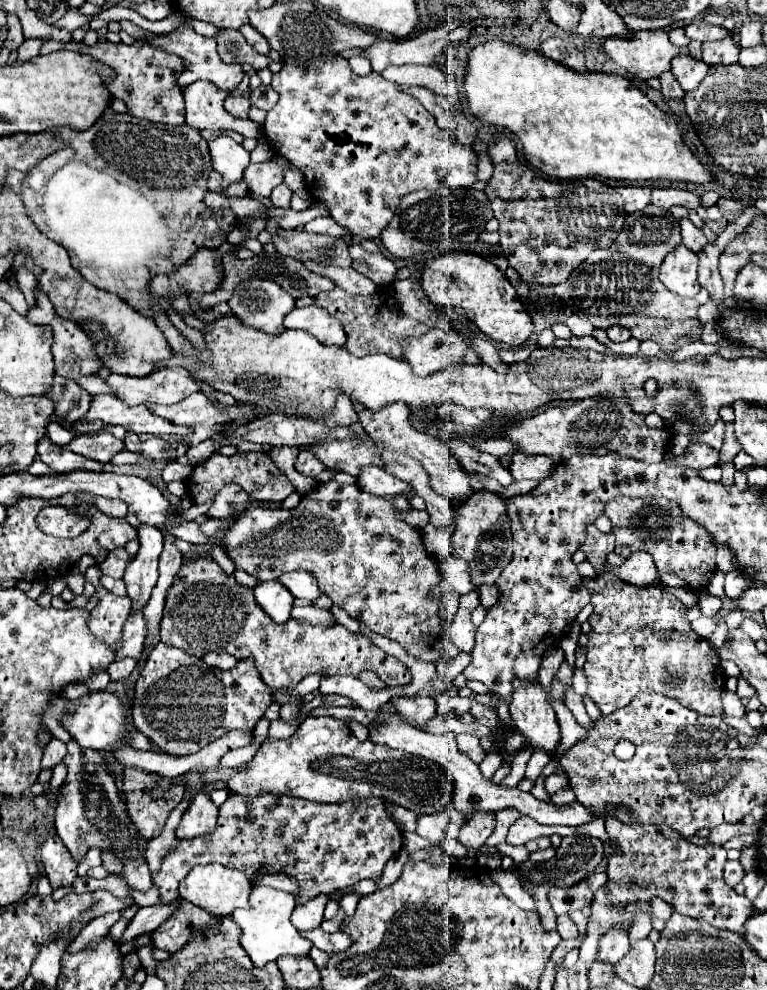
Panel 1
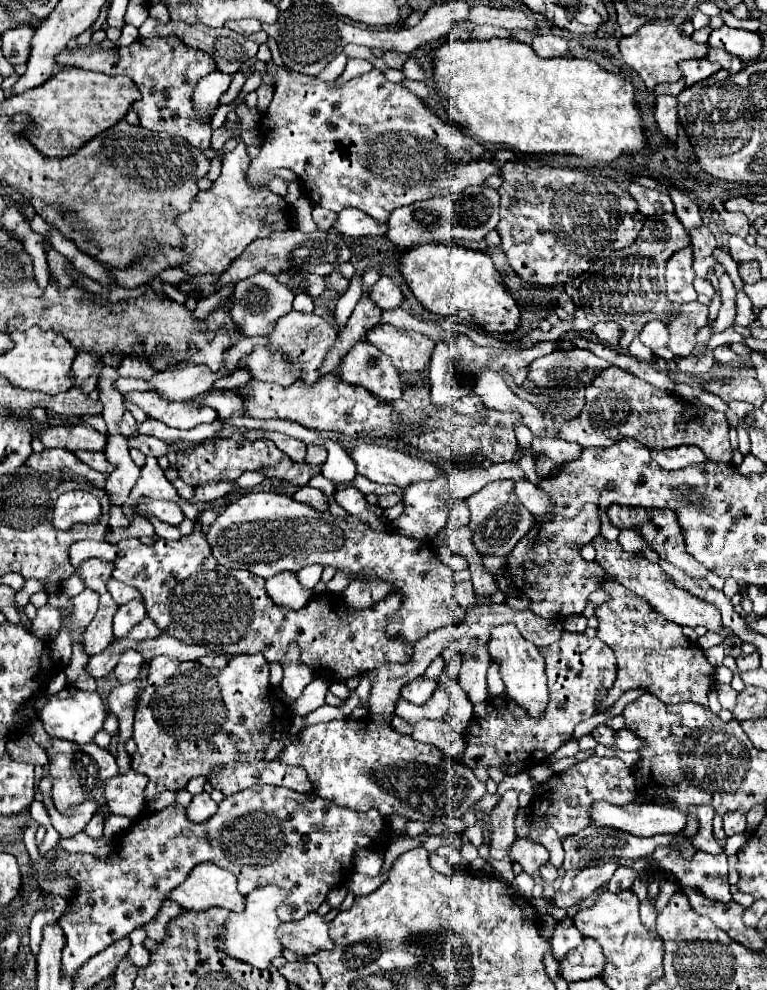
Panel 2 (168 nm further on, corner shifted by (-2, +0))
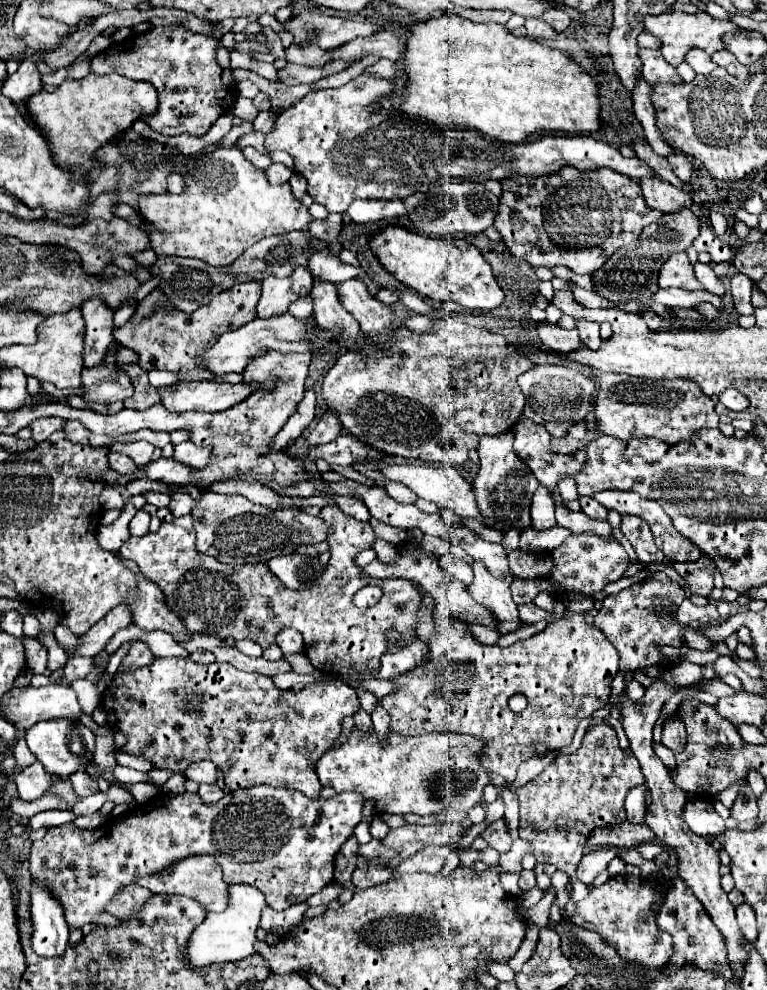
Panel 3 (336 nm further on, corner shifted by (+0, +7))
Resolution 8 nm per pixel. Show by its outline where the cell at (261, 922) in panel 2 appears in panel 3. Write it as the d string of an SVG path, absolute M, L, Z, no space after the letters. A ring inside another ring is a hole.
M229 885L231 899L229 907L221 913L207 913L205 921L193 931L189 939L189 959L195 967L211 965L211 963L225 963L225 961L241 961L257 953L257 929L261 911L267 907L265 895L257 887L249 885Z

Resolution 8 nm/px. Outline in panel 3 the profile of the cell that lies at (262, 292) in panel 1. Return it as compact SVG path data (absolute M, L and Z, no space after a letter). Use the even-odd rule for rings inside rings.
M265 277L261 281L263 285L263 293L257 305L257 317L261 319L269 319L275 315L283 315L287 313L289 303L293 303L297 299L297 293L293 293L291 289L291 279L279 279L279 277Z

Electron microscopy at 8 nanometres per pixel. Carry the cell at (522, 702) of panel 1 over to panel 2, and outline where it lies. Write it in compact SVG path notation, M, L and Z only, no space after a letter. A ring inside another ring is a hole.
M513 622L507 624L499 624L491 630L491 636L487 640L487 648L493 656L493 660L499 662L499 672L501 678L505 682L505 688L509 692L509 696L523 706L531 716L539 718L539 714L543 714L545 706L547 706L547 678L545 678L545 662L539 656L539 648L531 642L527 642L517 626Z

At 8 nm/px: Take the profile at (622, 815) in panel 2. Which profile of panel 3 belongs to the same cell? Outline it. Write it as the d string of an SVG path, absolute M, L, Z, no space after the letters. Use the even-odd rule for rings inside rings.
M695 797L685 803L683 819L695 835L701 837L717 837L725 833L725 821L717 815L711 801Z

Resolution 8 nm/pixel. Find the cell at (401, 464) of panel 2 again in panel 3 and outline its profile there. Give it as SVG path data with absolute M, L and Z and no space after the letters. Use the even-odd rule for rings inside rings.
M379 463L379 471L393 481L399 481L407 485L417 497L423 497L427 501L433 501L439 507L453 509L459 517L475 517L481 519L481 513L475 505L475 495L471 491L471 483L465 481L457 469L447 467L447 465L429 465L429 463L401 463L401 465L389 465L389 463Z

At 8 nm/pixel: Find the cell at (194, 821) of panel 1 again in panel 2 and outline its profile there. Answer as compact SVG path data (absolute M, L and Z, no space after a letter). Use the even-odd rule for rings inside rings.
M201 792L201 794L193 796L191 804L187 806L189 820L193 820L193 822L209 820L215 812L217 812L217 802L213 802L213 800L211 800L211 796L209 796L207 792Z

